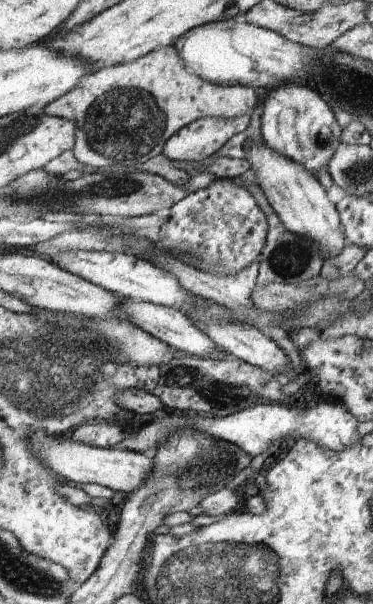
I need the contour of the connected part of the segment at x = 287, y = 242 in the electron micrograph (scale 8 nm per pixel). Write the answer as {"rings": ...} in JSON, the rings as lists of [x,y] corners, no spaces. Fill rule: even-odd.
{"rings":[[[241,177],[231,179],[231,181],[237,183],[237,185],[243,185],[243,187],[248,186],[248,190],[252,191],[252,194],[256,197],[257,205],[260,205],[261,209],[267,214],[270,223],[268,240],[260,255],[260,272],[257,285],[267,287],[267,285],[273,284],[299,284],[318,277],[321,269],[323,269],[323,263],[327,259],[323,255],[322,248],[311,238],[289,231],[259,186],[248,185]]]}

